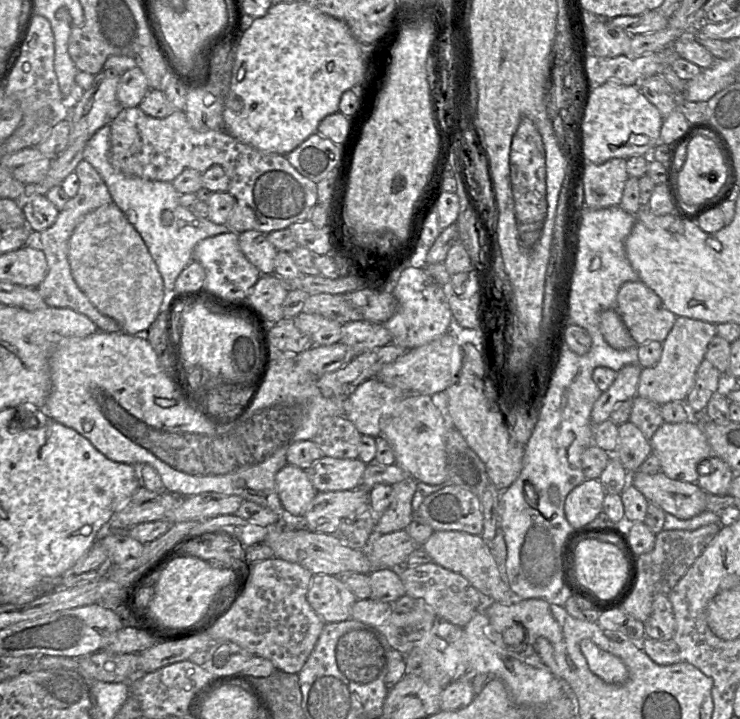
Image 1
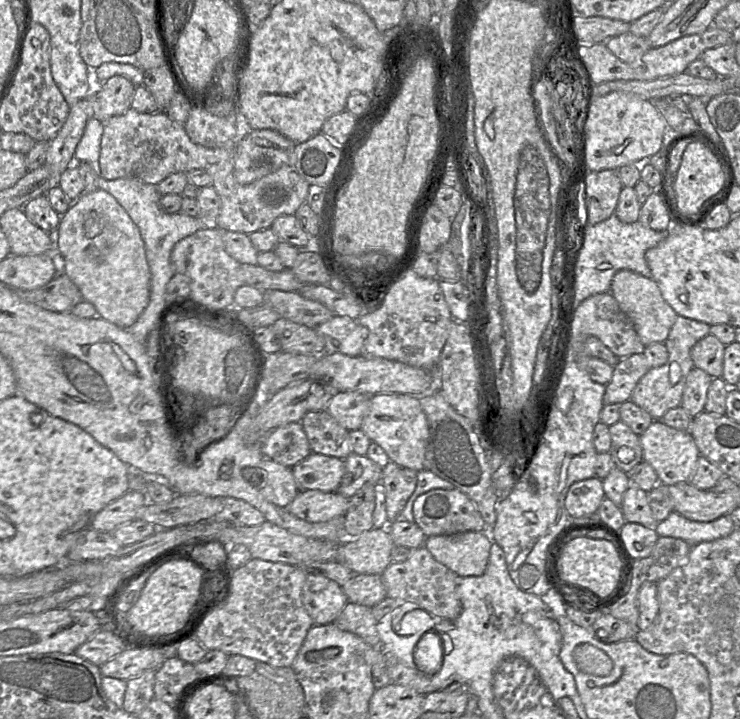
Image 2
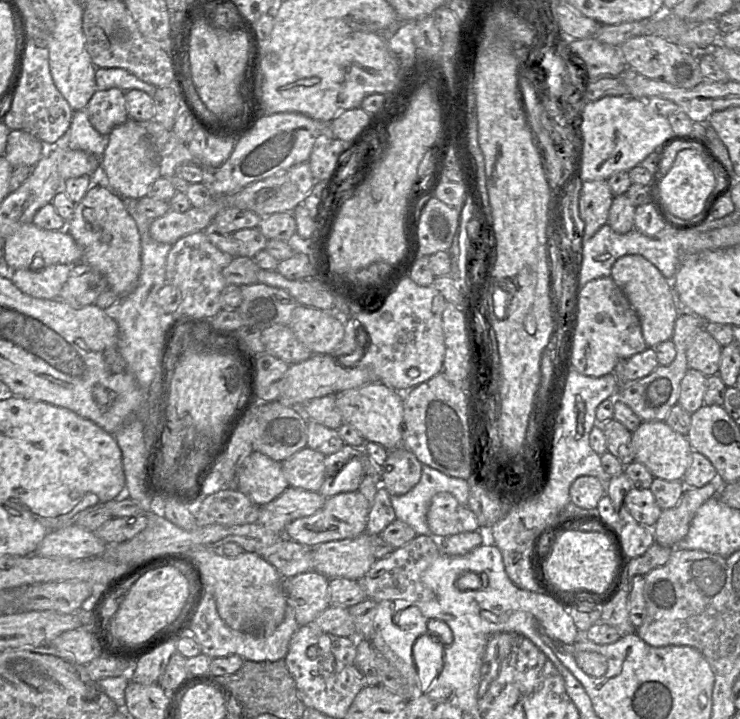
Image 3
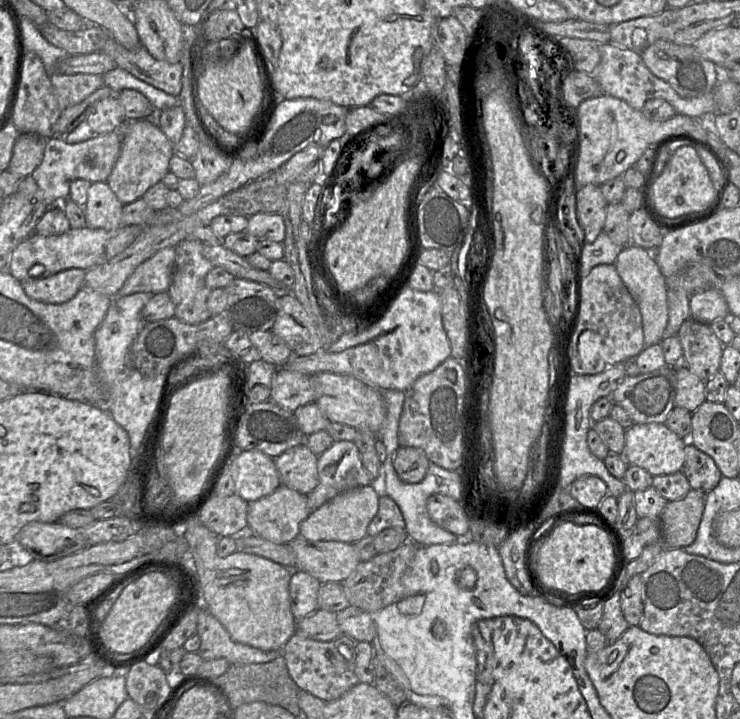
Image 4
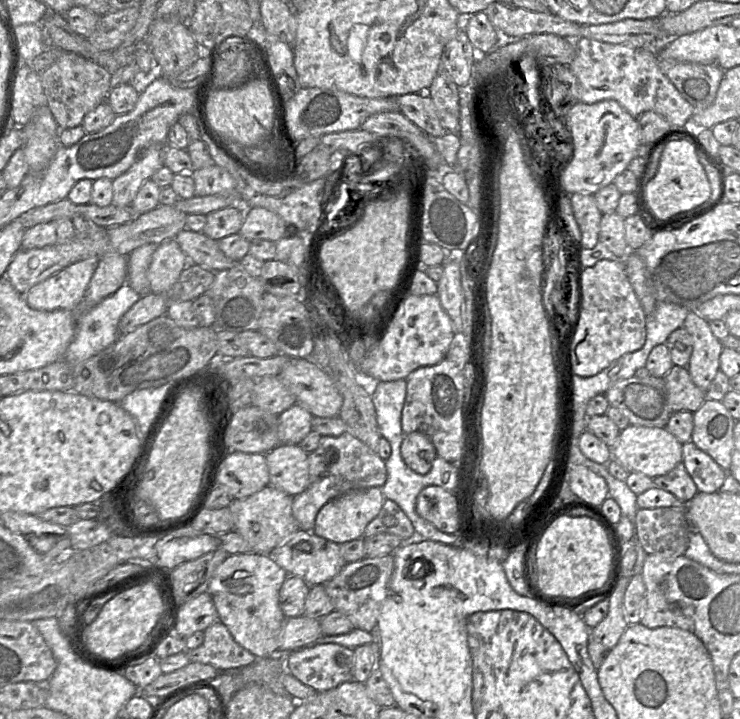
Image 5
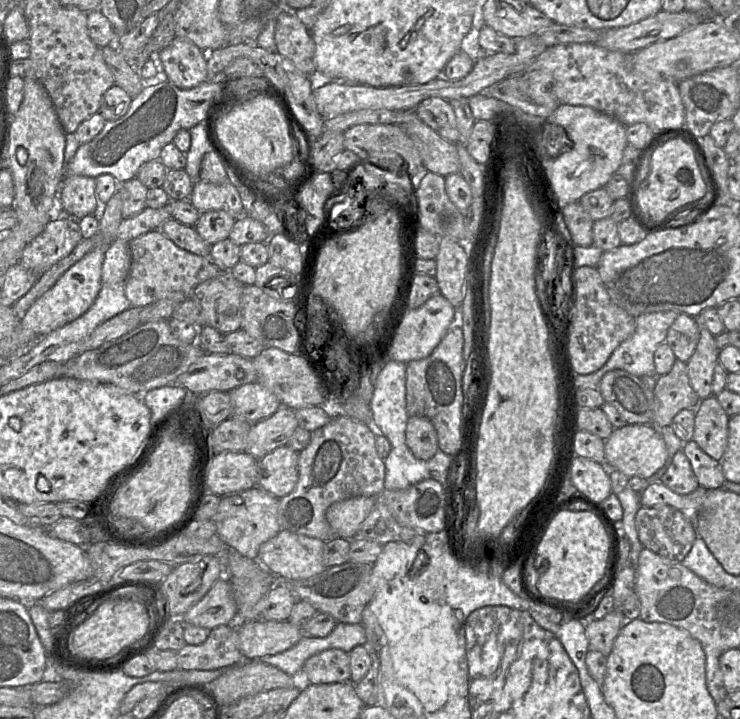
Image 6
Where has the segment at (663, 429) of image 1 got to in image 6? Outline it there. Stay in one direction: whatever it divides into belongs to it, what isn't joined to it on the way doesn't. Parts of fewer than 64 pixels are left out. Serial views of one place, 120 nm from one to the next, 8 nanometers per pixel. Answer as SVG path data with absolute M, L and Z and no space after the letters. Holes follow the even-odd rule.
M627 424L627 425L624 426L624 427L613 429L610 437L609 437L607 440L605 440L605 463L600 463L600 464L605 464L605 465L608 467L608 469L616 469L616 470L624 473L624 474L625 474L626 476L628 476L629 478L630 478L630 477L640 477L640 478L642 478L642 479L646 479L646 478L651 477L651 476L652 476L654 473L656 473L661 467L663 467L663 466L666 464L667 460L668 460L668 450L667 450L665 441L664 441L662 435L661 435L660 429L656 428L653 424Z

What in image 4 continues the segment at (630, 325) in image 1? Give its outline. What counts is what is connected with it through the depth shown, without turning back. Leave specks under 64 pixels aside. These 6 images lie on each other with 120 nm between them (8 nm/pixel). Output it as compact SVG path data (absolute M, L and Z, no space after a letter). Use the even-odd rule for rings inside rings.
M629 244L619 253L614 265L640 309L645 344L647 346L660 344L668 323L668 287L652 251Z

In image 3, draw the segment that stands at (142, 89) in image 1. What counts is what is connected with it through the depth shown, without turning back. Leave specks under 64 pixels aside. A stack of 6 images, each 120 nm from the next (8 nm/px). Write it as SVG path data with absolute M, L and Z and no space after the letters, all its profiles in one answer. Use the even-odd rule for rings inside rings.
M119 88L96 90L85 111L91 125L105 137L129 119L125 92Z

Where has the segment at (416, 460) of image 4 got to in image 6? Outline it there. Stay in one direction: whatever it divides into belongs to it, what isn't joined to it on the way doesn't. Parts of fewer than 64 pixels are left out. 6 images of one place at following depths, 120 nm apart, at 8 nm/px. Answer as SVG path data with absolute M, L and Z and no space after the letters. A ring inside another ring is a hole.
M408 417L405 437L407 446L417 459L430 460L438 451L437 433L427 417Z

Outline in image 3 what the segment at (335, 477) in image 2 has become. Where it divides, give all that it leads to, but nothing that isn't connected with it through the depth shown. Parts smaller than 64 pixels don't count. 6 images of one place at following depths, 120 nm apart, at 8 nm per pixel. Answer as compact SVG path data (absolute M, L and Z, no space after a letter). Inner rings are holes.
M305 447L281 462L290 487L319 492L325 479L325 455Z

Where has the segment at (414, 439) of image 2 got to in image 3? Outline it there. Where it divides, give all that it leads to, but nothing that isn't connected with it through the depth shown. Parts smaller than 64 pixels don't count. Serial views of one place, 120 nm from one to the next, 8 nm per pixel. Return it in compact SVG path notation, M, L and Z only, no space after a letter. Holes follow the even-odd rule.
M372 382L336 394L336 406L343 423L353 426L366 440L382 445L388 451L402 447L404 394L381 382Z

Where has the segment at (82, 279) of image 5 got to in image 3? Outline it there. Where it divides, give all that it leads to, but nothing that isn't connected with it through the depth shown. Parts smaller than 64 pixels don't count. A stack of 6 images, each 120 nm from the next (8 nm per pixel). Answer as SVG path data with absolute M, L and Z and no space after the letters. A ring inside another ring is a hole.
M52 264L39 270L14 269L10 280L22 292L43 299L57 299L67 281L72 265Z

